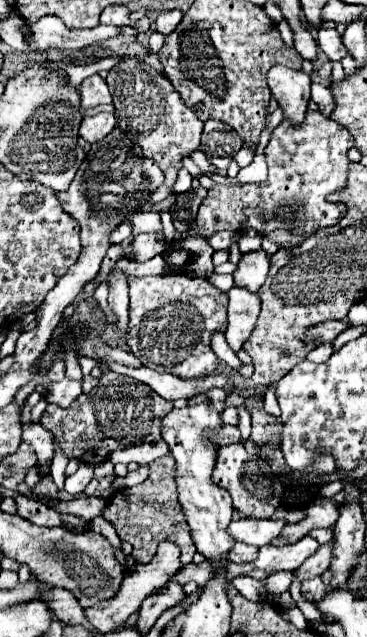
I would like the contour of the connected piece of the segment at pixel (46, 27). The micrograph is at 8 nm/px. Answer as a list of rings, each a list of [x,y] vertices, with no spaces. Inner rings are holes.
[[[42,17],[32,27],[28,25],[28,35],[24,37],[26,43],[36,51],[84,51],[90,47],[98,47],[104,41],[116,37],[122,27],[114,25],[98,25],[92,29],[68,29],[56,17]]]

